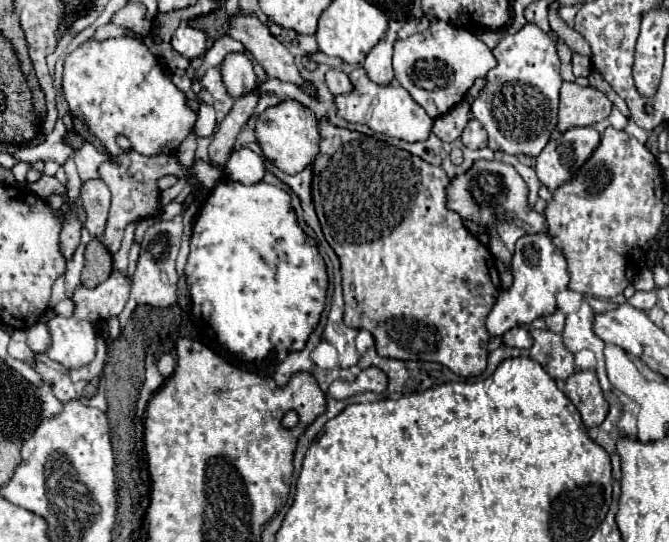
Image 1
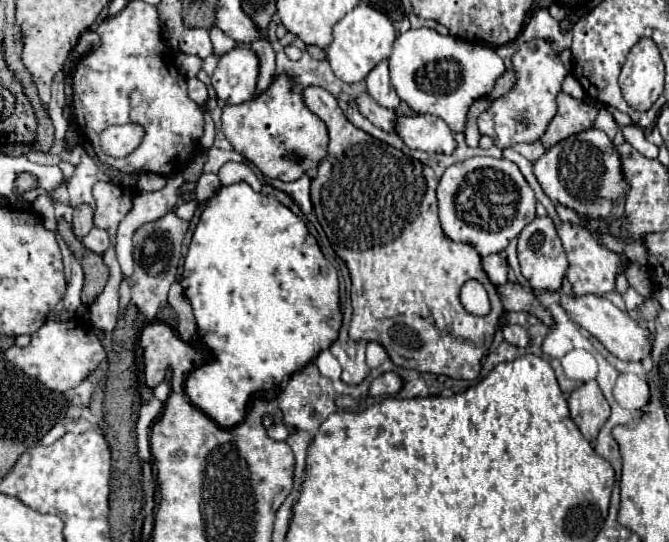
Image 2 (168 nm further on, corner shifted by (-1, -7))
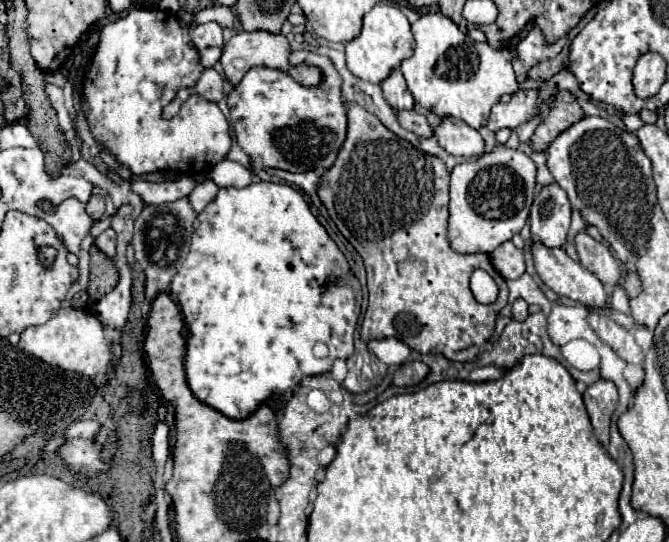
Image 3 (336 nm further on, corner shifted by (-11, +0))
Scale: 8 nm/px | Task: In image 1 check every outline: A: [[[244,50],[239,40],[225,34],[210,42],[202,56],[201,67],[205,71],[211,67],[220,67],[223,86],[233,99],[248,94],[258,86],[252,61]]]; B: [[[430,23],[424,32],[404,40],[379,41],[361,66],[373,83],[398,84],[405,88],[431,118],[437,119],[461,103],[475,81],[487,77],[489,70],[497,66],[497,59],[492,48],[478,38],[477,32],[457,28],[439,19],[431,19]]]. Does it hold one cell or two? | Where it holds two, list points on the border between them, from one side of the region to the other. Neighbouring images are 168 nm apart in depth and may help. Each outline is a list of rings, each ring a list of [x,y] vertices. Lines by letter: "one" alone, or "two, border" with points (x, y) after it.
A: two, border (243, 52), (232, 51), (222, 60), (220, 66)
B: two, border (394, 42), (391, 64), (395, 83)

